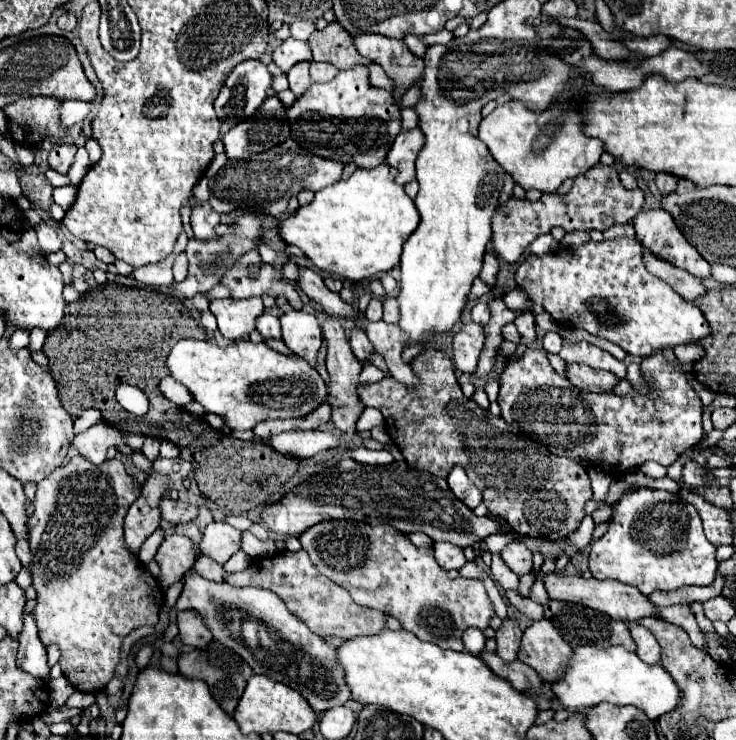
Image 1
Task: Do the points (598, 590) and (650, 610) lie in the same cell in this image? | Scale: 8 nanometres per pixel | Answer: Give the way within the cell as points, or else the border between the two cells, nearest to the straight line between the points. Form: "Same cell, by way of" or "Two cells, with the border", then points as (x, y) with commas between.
Same cell, by way of (624, 600)

